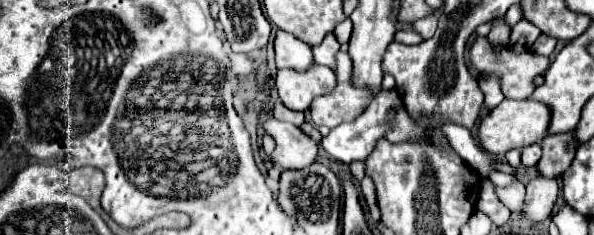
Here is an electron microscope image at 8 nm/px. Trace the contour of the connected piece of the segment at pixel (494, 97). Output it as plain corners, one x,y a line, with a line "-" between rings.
480,77
478,83
480,83
480,89
484,93
484,105
488,111
492,111
504,99
504,95
500,91
500,83
496,77

